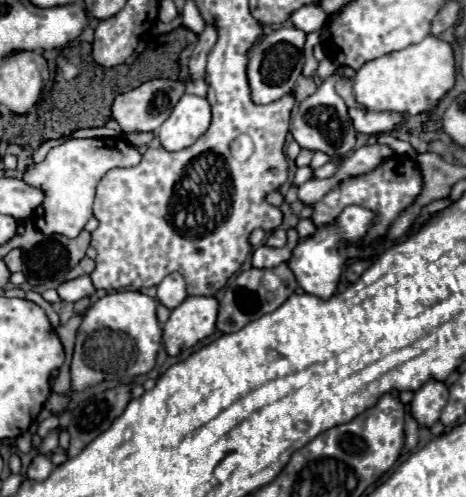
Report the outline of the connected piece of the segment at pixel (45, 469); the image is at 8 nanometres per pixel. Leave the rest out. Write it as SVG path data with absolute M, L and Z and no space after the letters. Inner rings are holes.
M36 455L28 467L28 479L34 479L34 481L44 481L50 473L52 473L54 465L52 461L46 457L46 455Z

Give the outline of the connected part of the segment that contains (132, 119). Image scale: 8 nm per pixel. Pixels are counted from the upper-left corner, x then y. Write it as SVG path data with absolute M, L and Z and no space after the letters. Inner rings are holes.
M154 79L146 81L140 87L122 93L114 99L112 103L112 119L120 125L122 135L130 133L148 133L156 131L172 113L172 107L178 103L178 99L184 95L184 85L180 81L170 81L170 79Z

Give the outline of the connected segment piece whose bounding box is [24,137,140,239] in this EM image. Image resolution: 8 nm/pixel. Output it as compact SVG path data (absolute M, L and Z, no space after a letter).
M114 137L114 139L66 139L62 145L50 149L46 159L38 165L28 165L24 181L40 187L44 191L44 203L36 207L34 211L34 227L44 235L64 235L68 239L74 239L86 225L86 221L92 217L92 203L94 203L94 187L96 183L106 175L106 171L114 167L134 167L140 163L140 153L136 147L132 147L126 139Z

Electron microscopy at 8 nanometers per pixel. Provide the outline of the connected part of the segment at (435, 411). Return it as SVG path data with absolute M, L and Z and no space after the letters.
M428 381L414 393L410 413L420 427L430 429L440 419L440 411L446 403L448 403L448 387L440 381Z

